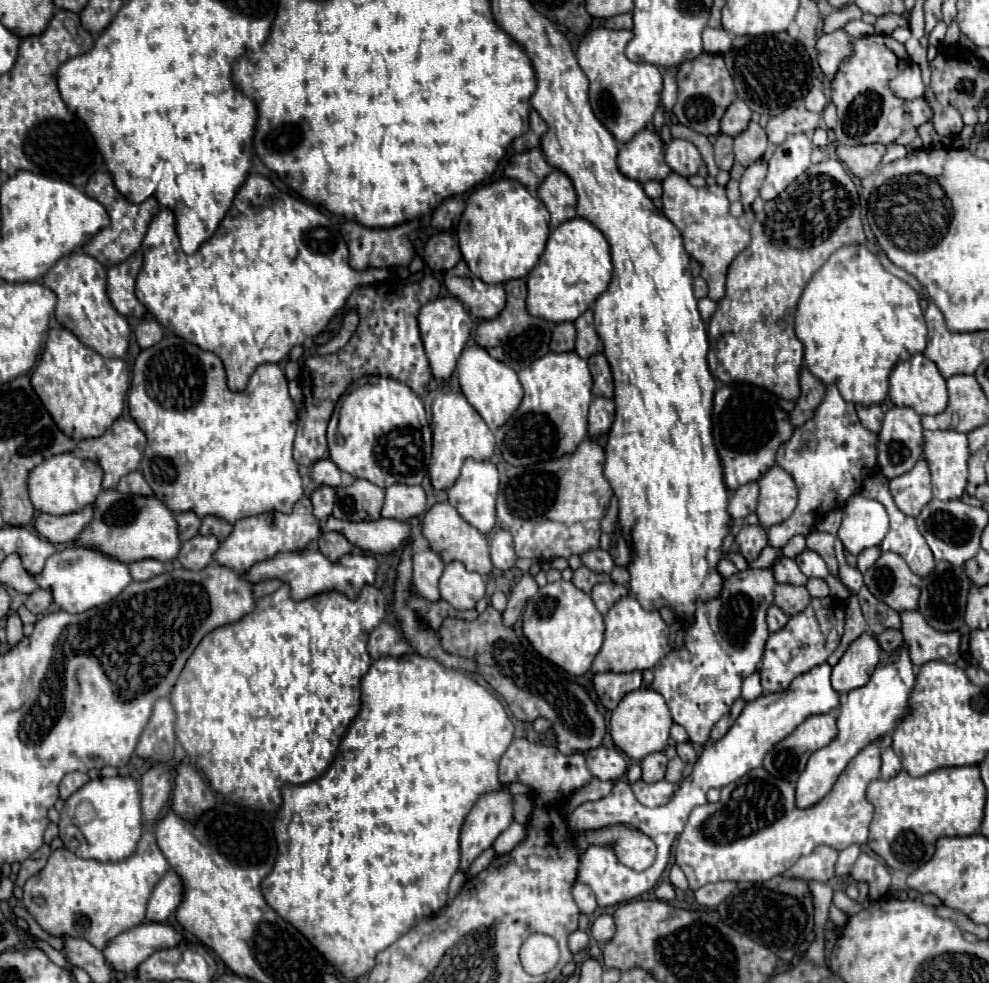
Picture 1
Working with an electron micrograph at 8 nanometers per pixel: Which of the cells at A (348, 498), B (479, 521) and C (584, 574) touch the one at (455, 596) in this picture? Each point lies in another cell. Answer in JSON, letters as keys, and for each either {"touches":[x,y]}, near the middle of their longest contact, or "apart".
{"A":"apart","B":"apart","C":"apart"}

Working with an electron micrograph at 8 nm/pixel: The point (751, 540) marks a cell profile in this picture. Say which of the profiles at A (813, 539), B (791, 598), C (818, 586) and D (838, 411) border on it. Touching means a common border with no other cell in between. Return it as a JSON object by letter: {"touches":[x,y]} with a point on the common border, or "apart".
{"A":"apart","B":"apart","C":"apart","D":{"touches":[767,536]}}

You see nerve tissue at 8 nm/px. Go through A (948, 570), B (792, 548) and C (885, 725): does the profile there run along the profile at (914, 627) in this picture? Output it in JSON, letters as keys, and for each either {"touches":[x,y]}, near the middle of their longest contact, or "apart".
{"A":{"touches":[934,627]},"B":"apart","C":{"touches":[908,655]}}

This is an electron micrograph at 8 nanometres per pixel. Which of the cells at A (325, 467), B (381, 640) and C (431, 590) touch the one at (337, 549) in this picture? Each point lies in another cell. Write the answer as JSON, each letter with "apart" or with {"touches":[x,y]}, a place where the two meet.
{"A":"apart","B":"apart","C":"apart"}

